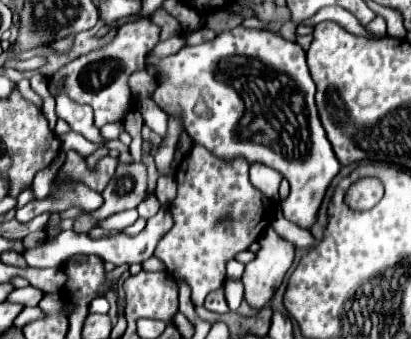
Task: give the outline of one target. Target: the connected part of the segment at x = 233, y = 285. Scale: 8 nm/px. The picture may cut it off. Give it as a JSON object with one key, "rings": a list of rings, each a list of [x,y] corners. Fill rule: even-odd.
{"rings":[[[227,279],[225,281],[225,299],[235,301],[235,311],[241,305],[243,299],[243,283],[239,279]]]}

